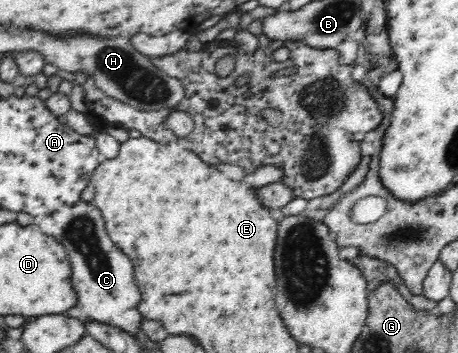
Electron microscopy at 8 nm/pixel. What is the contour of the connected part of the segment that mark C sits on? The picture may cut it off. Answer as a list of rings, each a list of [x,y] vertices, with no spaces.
[[[80,199],[78,203],[64,205],[46,217],[36,217],[33,223],[38,225],[42,233],[54,237],[66,249],[71,263],[71,286],[76,301],[64,314],[82,322],[88,319],[110,322],[130,330],[136,336],[143,316],[138,309],[142,293],[134,277],[134,263],[130,255],[110,239],[102,213],[94,201]]]

